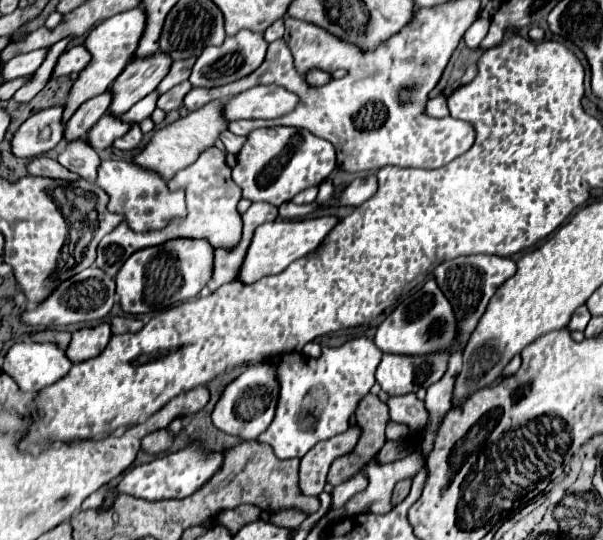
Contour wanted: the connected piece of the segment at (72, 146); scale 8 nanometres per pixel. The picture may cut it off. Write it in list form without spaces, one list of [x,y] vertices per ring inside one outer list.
[[[87,137],[67,141],[63,145],[63,151],[59,153],[57,161],[61,165],[65,165],[65,169],[77,173],[79,177],[83,177],[85,181],[91,181],[91,183],[95,183],[95,173],[101,163],[97,151],[89,145]]]

